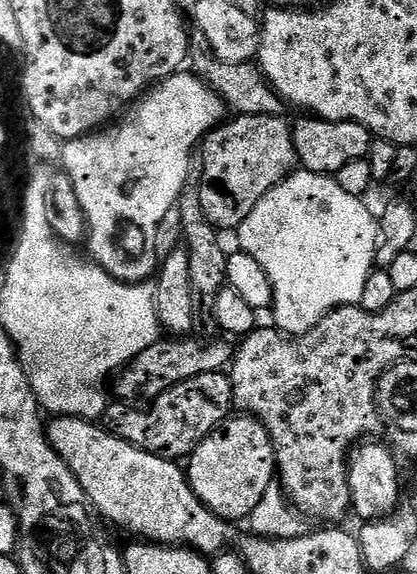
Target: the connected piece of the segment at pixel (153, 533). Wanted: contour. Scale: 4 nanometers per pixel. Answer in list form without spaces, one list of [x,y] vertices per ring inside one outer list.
[[[58,416],[51,422],[54,423],[46,426],[46,437],[50,439],[52,448],[64,460],[64,464],[72,468],[72,476],[76,476],[76,480],[84,488],[87,503],[99,515],[102,513],[108,521],[131,530],[132,533],[138,534],[134,536],[150,544],[181,546],[203,556],[221,554],[229,547],[226,545],[233,540],[235,527],[222,518],[217,518],[203,504],[200,496],[192,492],[190,479],[177,461],[152,456],[152,452],[144,452],[128,444],[128,440],[117,438],[109,429],[101,425],[98,427],[98,424],[84,418]]]

